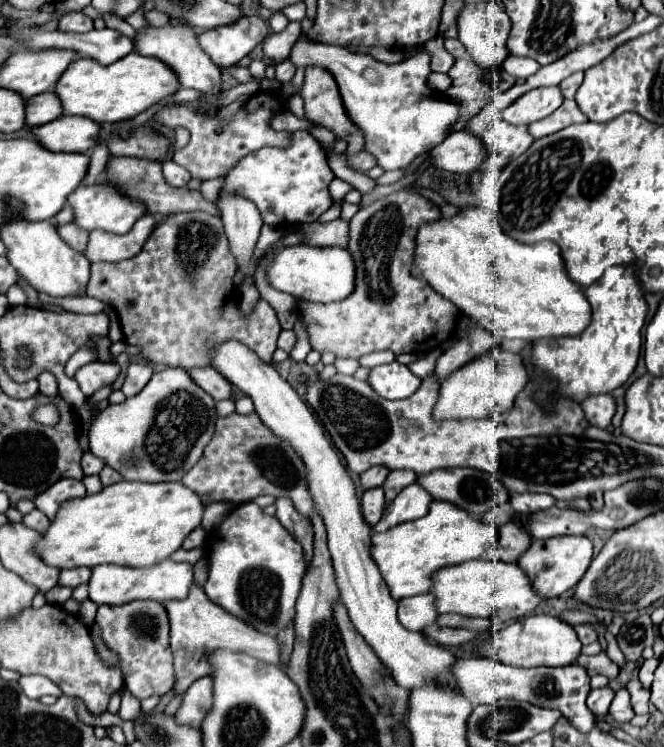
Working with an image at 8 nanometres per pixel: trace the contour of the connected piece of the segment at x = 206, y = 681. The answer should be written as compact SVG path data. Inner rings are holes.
M200 677L186 689L184 701L176 711L176 721L200 727L202 719L206 719L210 709L212 709L212 677Z

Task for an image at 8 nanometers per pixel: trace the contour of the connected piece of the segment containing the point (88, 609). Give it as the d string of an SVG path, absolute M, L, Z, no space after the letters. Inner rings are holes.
M86 599L84 603L82 603L82 607L80 607L80 613L78 613L78 617L80 620L87 626L91 626L95 622L95 616L98 609L98 605L96 603L92 603L90 599Z

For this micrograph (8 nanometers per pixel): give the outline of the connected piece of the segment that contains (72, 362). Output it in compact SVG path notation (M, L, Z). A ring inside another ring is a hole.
M90 347L79 349L66 364L69 364L69 377L74 377L77 370L87 363L97 360L96 351Z

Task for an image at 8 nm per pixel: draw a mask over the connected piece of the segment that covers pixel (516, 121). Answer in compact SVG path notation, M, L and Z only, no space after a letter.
M540 87L524 93L518 97L510 107L502 111L502 119L512 125L530 125L532 121L548 117L552 111L556 111L564 101L564 95L560 87Z

